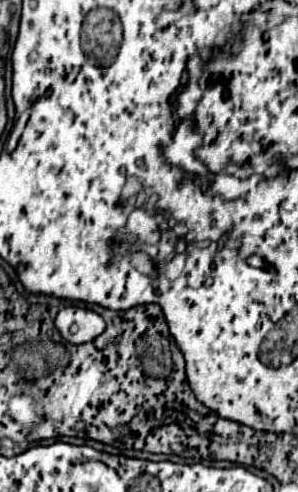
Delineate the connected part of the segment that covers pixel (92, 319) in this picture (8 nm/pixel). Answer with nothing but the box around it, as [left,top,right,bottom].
[55,307,105,345]

